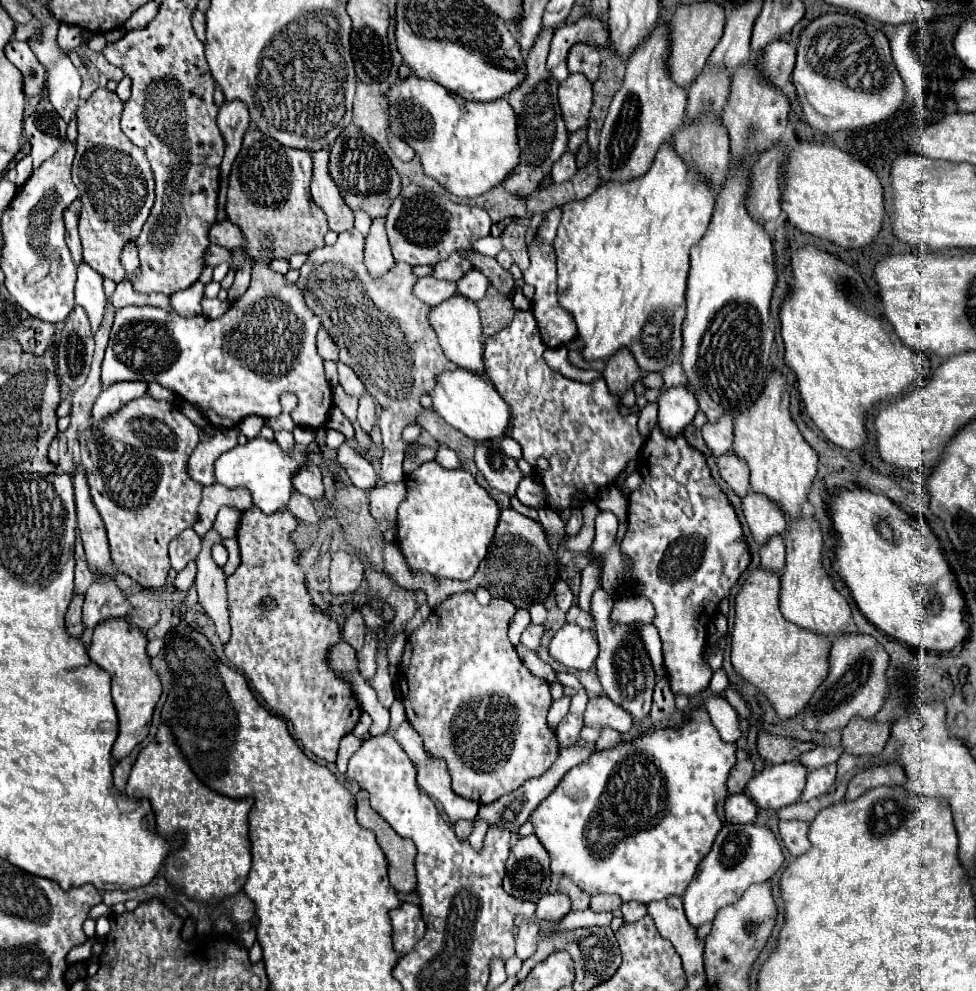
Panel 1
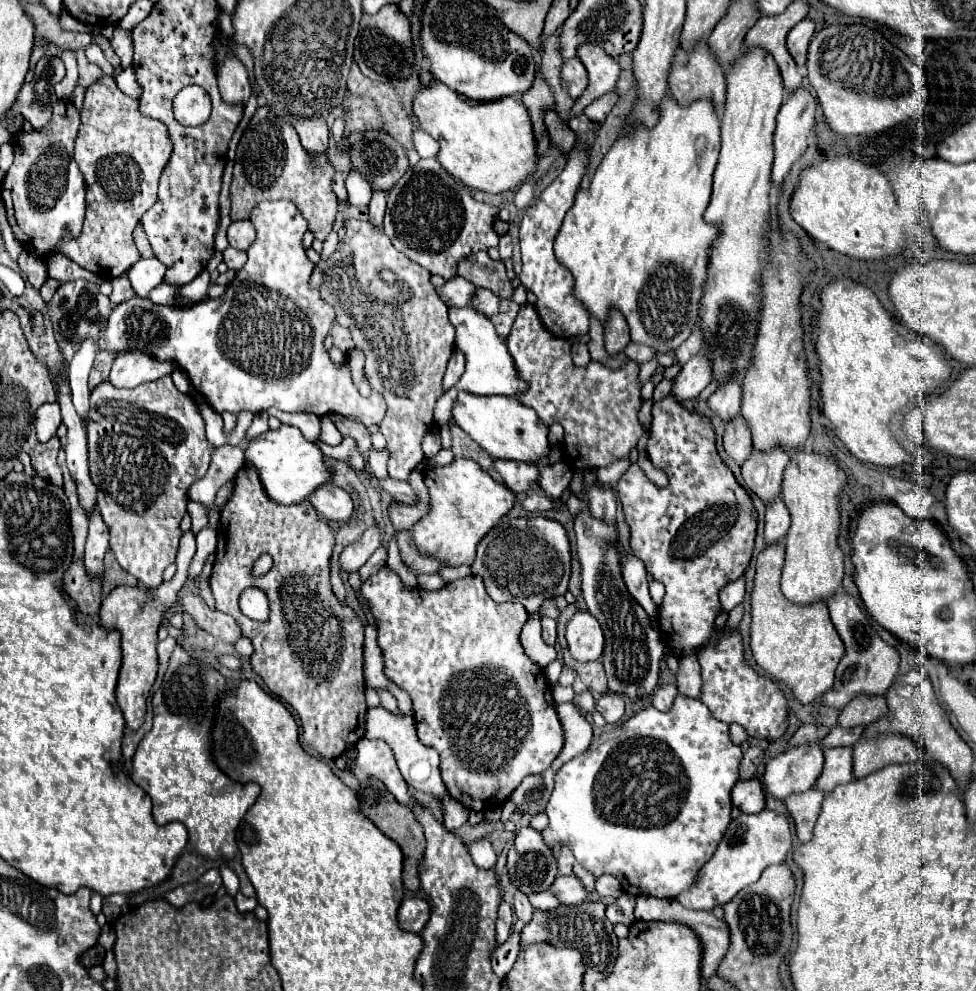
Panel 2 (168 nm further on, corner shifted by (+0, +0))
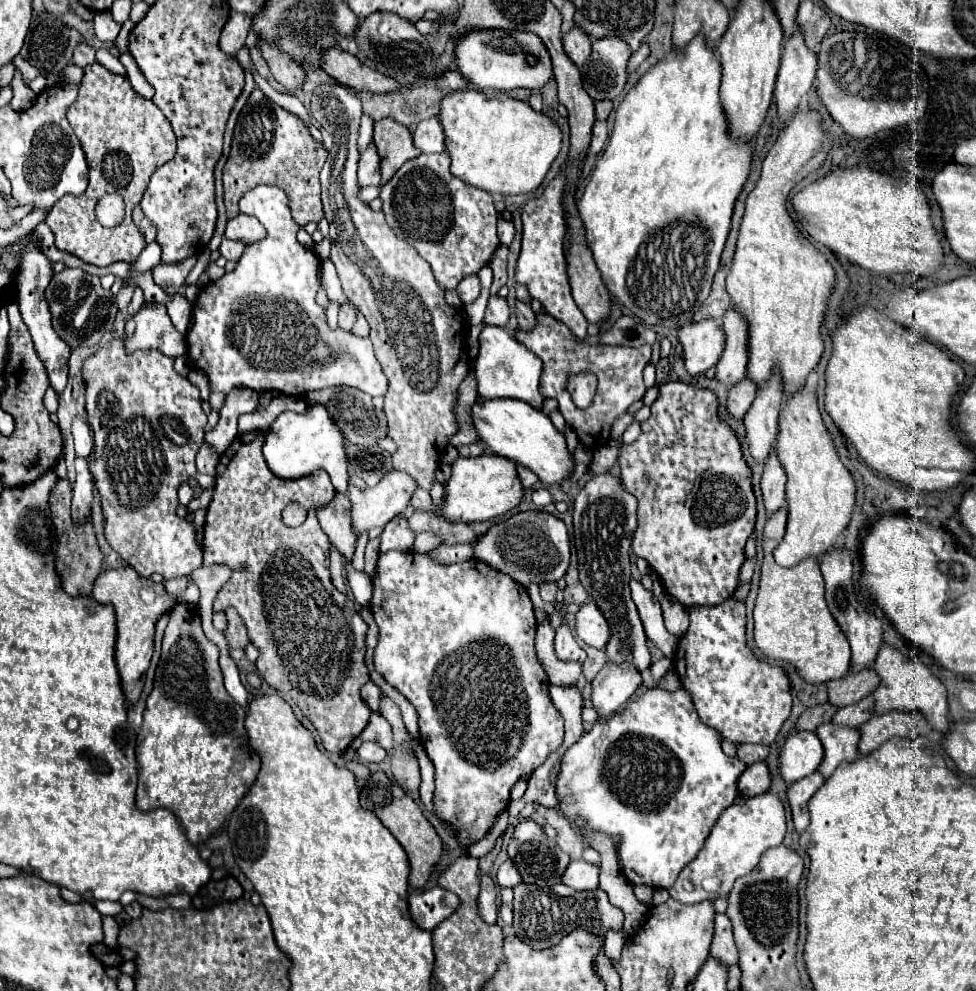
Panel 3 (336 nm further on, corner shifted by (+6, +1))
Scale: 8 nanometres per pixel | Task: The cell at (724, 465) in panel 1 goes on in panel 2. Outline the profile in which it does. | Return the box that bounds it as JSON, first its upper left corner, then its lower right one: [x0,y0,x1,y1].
[724,415,752,463]

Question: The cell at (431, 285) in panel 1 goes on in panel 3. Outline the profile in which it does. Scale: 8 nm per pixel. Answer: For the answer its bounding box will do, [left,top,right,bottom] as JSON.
[456,274,480,304]

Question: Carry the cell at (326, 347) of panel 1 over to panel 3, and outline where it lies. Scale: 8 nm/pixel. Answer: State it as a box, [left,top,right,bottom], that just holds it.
[338,306,356,332]

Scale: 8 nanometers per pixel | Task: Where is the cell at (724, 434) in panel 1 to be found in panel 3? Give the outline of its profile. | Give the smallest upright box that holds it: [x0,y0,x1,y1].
[716,308,746,388]

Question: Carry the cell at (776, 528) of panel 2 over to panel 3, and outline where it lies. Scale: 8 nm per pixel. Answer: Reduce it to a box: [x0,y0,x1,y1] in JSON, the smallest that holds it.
[760,452,786,516]

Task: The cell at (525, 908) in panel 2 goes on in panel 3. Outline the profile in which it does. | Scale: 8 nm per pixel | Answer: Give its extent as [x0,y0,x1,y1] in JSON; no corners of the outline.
[498,860,522,890]

